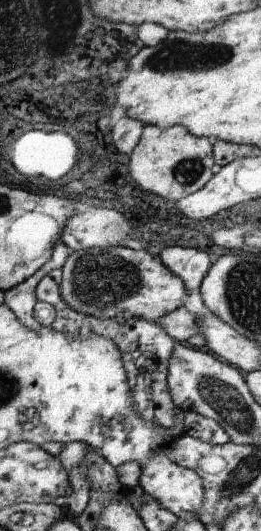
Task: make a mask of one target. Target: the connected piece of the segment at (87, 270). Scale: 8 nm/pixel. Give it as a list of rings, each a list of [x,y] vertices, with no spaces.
[[[118,246],[108,249],[92,247],[92,249],[74,250],[62,267],[62,271],[61,293],[69,307],[99,319],[115,318],[120,324],[133,318],[158,322],[162,317],[182,307],[182,297],[190,294],[185,282],[172,270],[168,270],[162,261],[156,263],[156,259],[148,251],[134,251]]]

